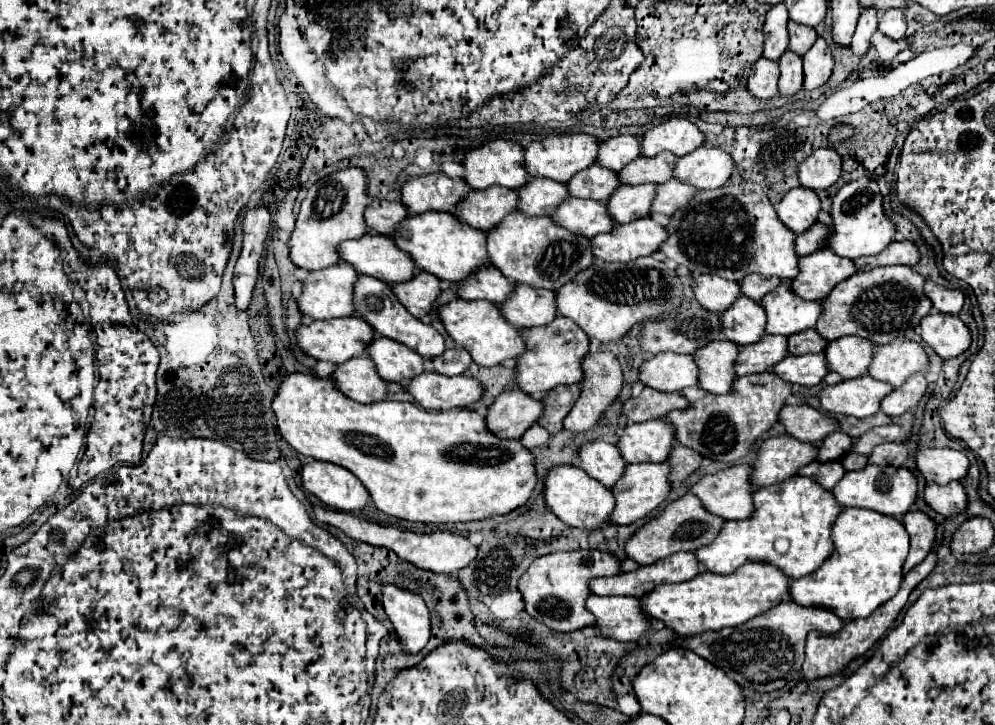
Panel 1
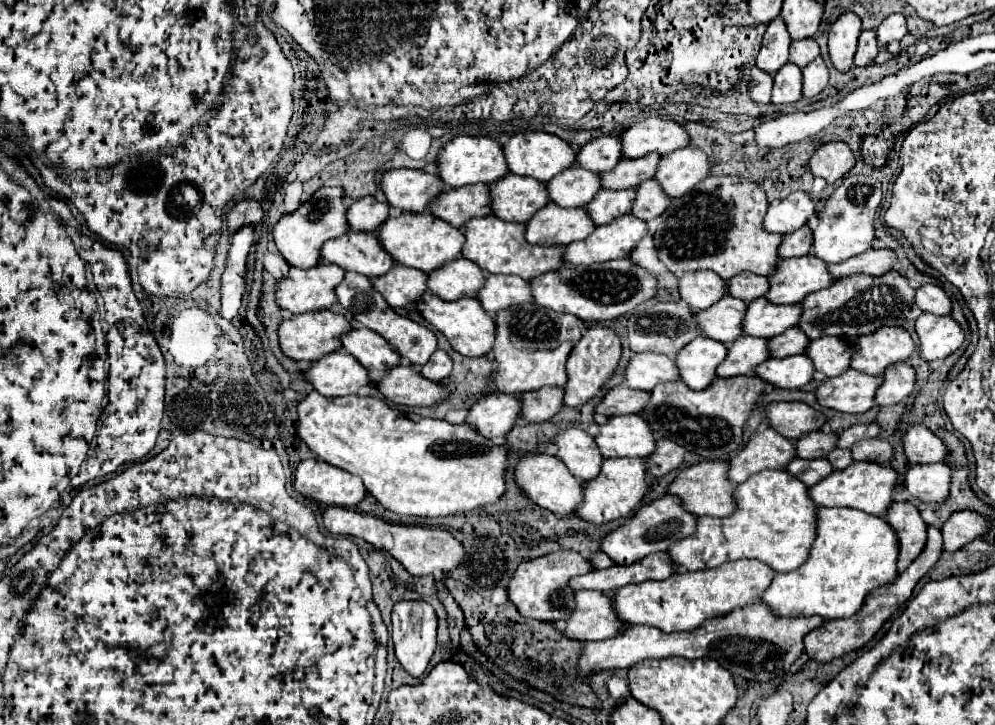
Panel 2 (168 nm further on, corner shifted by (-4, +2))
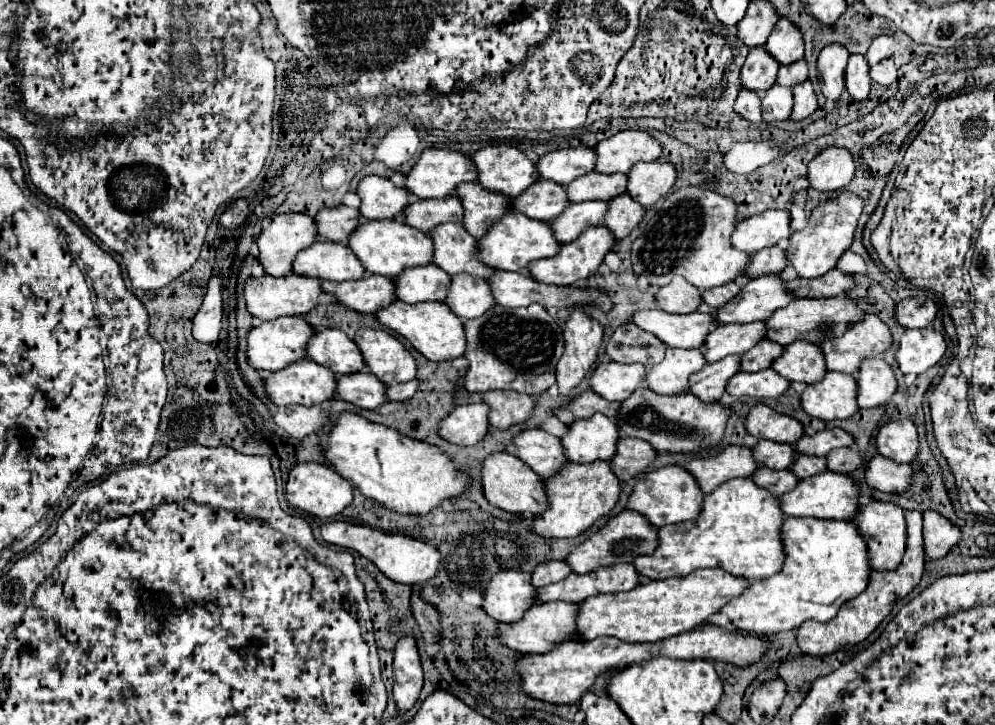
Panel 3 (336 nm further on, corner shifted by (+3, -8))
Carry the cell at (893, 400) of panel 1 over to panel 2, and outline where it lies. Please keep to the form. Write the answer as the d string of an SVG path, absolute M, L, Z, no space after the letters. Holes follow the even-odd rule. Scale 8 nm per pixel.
M908 363L888 365L888 369L882 373L882 385L876 391L876 403L878 405L894 405L912 393L916 385L916 373Z

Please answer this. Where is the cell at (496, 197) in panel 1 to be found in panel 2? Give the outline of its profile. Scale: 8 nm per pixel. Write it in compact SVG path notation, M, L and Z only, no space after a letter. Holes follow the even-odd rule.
M488 185L448 189L440 193L440 201L436 201L428 211L454 227L462 227L472 217L486 217L490 215Z

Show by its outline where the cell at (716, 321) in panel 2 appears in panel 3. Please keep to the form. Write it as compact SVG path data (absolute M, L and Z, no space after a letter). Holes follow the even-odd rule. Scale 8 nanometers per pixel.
M647 309L637 311L631 321L637 323L637 327L657 335L669 347L681 349L701 349L705 345L705 337L717 327L713 311L671 315L659 309Z

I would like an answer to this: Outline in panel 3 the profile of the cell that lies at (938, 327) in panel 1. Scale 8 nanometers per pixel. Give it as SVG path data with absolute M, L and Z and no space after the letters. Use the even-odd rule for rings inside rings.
M933 327L925 329L905 329L901 335L897 363L905 375L925 373L941 361L947 351L945 337Z

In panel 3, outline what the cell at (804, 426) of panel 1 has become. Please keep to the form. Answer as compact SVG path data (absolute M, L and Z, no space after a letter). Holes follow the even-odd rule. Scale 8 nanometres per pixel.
M763 403L755 405L749 411L745 427L757 439L769 439L775 443L789 443L789 445L797 443L797 439L801 439L805 433L803 425L797 419L777 413Z

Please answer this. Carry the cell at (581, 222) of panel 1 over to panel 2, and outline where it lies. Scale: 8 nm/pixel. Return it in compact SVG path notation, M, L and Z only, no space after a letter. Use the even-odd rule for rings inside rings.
M548 203L526 223L524 237L530 245L570 245L592 231L594 223L584 209L564 209Z

